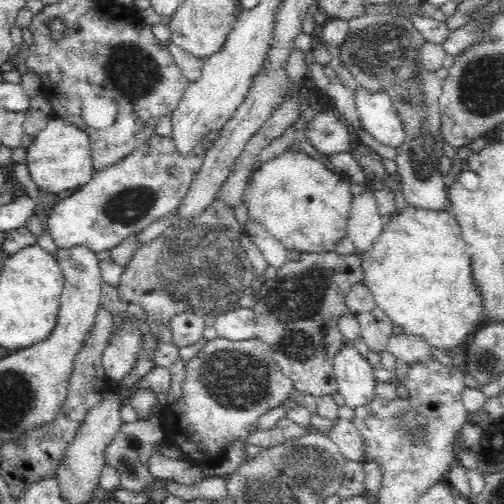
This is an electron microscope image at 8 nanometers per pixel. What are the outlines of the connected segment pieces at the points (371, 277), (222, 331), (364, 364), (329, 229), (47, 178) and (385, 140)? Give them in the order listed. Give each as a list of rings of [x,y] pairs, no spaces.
[[[406,207],[399,215],[387,219],[382,234],[372,245],[372,250],[370,250],[370,252],[366,252],[366,254],[362,254],[361,256],[362,261],[364,261],[365,269],[363,284],[368,291],[372,293],[376,307],[386,313],[386,316],[390,318],[392,324],[400,326],[400,328],[402,328],[402,332],[406,334],[408,338],[422,338],[422,340],[424,340],[426,344],[429,344],[431,348],[438,348],[438,350],[442,350],[442,352],[446,352],[446,354],[451,355],[457,351],[465,351],[466,346],[472,341],[477,330],[488,324],[489,320],[486,318],[487,306],[485,306],[484,294],[481,293],[480,286],[476,286],[476,282],[474,282],[474,278],[472,278],[472,254],[465,246],[460,225],[449,209],[434,212],[422,209],[410,209],[410,207]]]
[[[237,306],[227,313],[216,315],[213,327],[217,336],[238,342],[255,336],[255,316],[252,309]]]
[[[348,345],[334,357],[333,369],[337,384],[337,392],[343,396],[348,408],[357,409],[368,406],[378,397],[376,394],[376,383],[378,381],[372,367],[373,366],[368,363],[367,359],[362,357],[353,345]]]
[[[293,147],[284,154],[259,164],[249,176],[242,190],[247,222],[264,229],[287,253],[296,251],[312,254],[334,251],[336,242],[347,236],[350,209],[355,197],[350,192],[350,181],[350,177],[343,170],[334,170],[334,166],[326,166],[326,162],[319,161],[302,149]]]
[[[52,116],[27,149],[27,167],[39,190],[58,194],[90,182],[95,171],[89,135],[62,116]]]
[[[362,88],[354,93],[360,125],[382,146],[397,149],[402,144],[404,133],[390,97],[384,93],[369,95]]]

